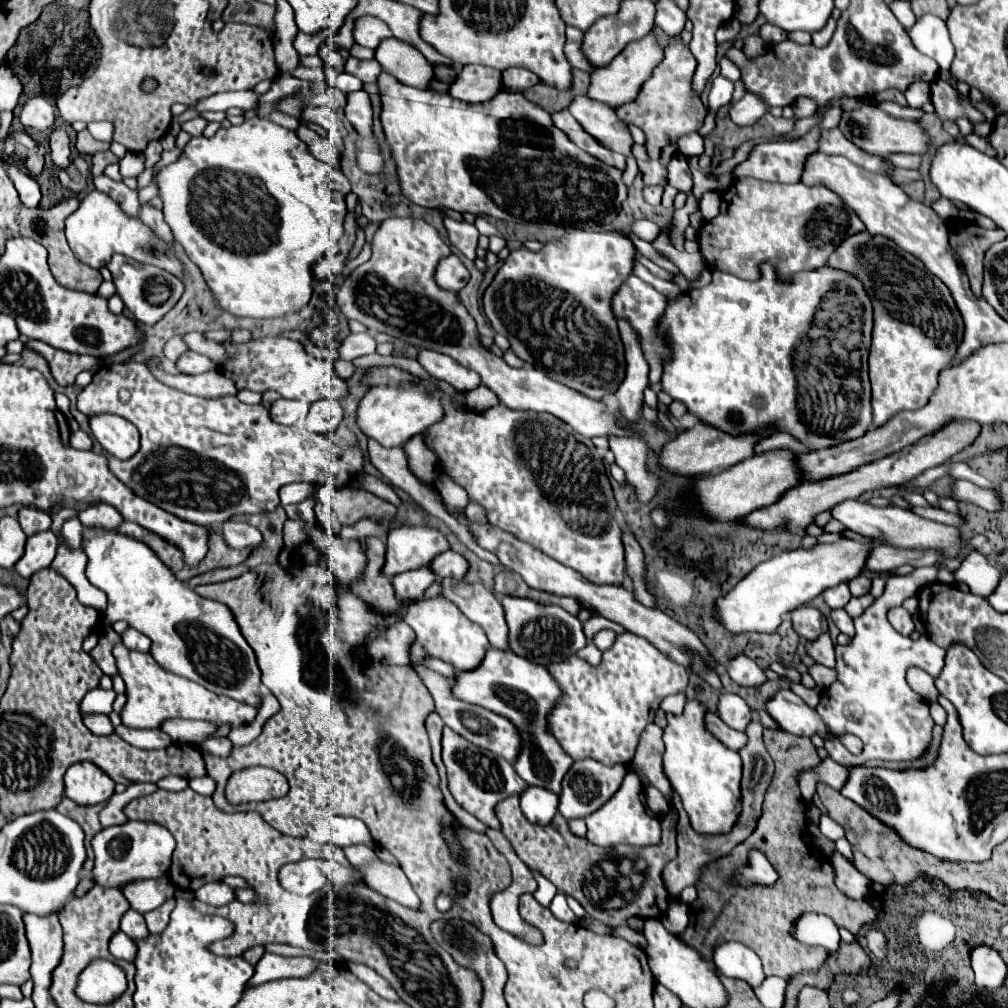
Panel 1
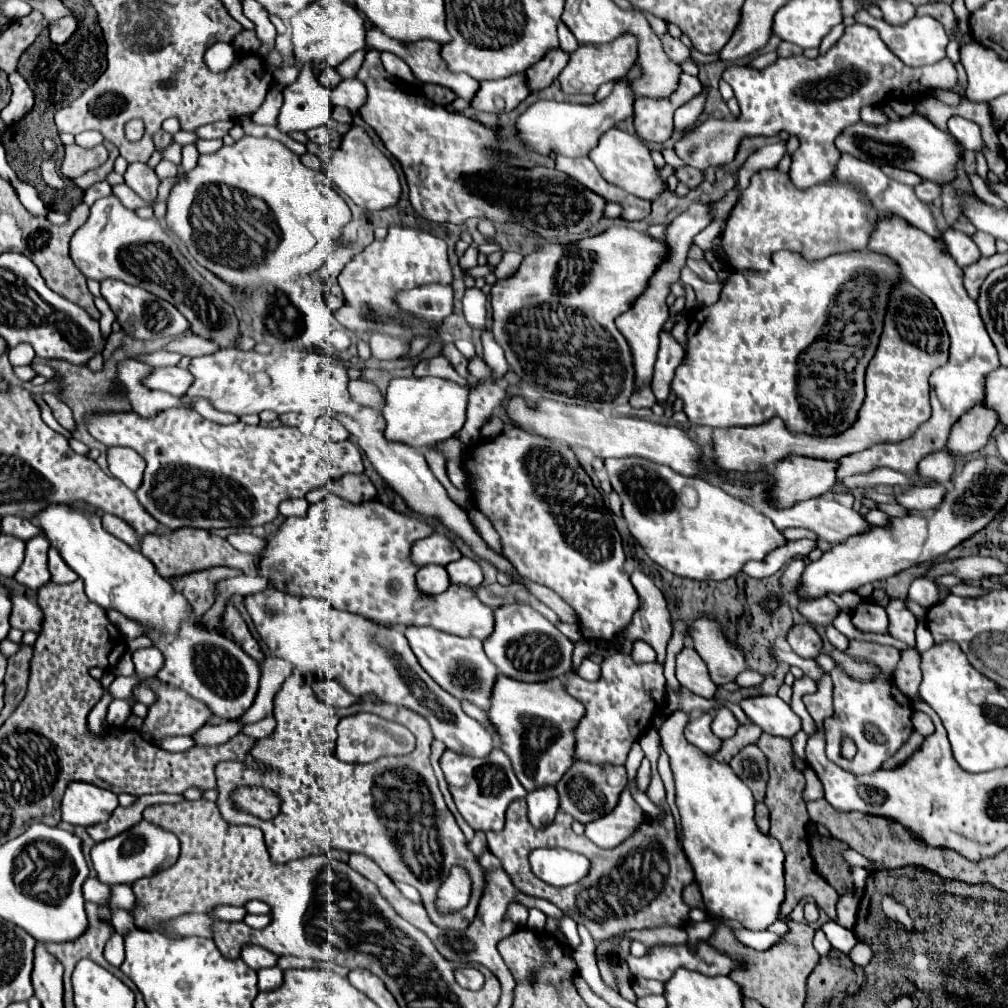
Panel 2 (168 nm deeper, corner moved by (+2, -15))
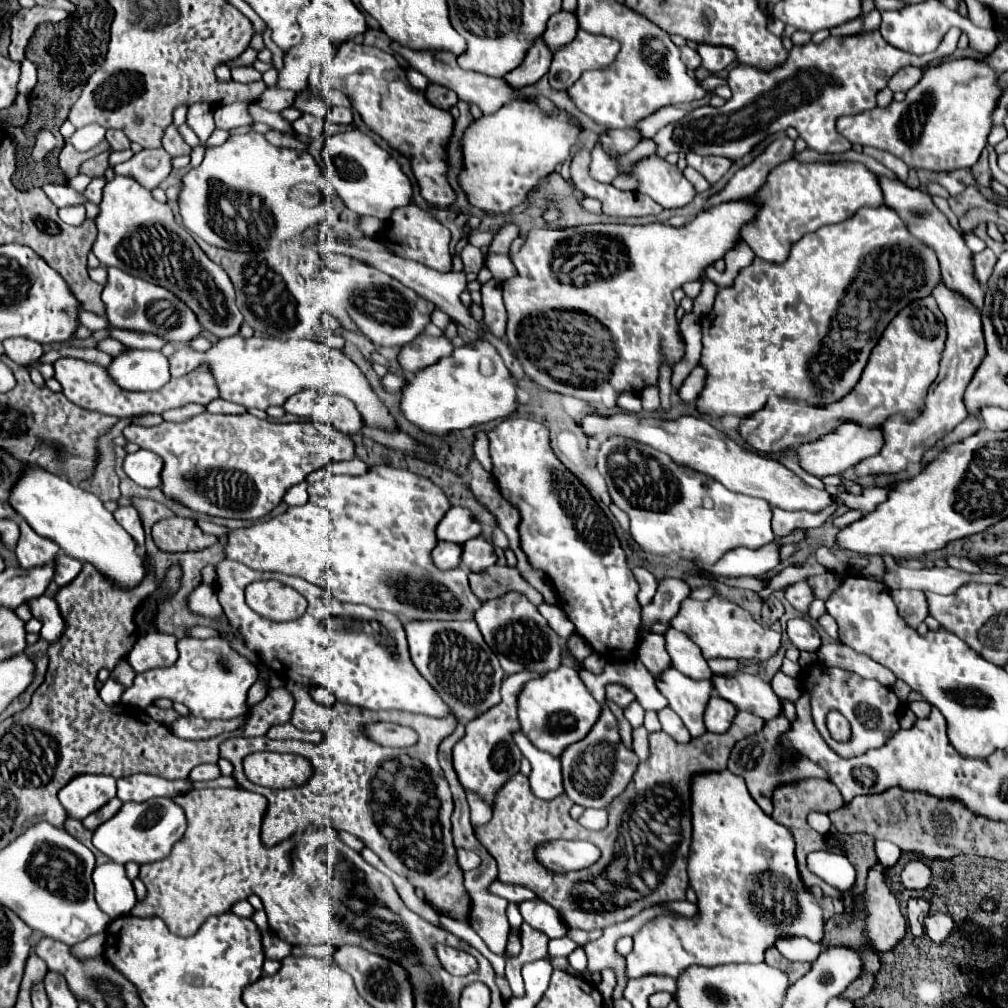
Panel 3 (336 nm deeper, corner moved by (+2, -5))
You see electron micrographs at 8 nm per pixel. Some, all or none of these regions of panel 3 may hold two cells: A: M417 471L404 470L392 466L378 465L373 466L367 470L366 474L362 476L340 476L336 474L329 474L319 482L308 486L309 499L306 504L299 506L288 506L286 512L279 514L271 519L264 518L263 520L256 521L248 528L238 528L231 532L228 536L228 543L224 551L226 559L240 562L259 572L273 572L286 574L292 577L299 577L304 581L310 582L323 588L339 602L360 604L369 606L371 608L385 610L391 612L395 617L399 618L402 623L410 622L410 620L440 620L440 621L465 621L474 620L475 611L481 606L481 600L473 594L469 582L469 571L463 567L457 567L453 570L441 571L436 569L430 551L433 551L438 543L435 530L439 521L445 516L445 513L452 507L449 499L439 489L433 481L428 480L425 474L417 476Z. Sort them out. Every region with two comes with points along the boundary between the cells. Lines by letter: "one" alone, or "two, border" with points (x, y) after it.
A: one

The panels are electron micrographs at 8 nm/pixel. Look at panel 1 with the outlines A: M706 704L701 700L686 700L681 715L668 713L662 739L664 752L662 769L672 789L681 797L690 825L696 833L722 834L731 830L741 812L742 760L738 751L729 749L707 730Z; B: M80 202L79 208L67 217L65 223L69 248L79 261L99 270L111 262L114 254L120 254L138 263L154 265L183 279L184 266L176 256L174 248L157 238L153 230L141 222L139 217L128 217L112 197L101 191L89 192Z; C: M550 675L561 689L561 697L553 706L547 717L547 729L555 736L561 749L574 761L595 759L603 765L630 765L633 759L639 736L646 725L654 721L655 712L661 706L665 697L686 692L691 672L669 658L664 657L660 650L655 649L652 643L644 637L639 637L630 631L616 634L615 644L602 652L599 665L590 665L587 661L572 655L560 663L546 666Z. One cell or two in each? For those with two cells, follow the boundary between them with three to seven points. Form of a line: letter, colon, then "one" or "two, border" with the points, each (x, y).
A: one
B: one
C: one

